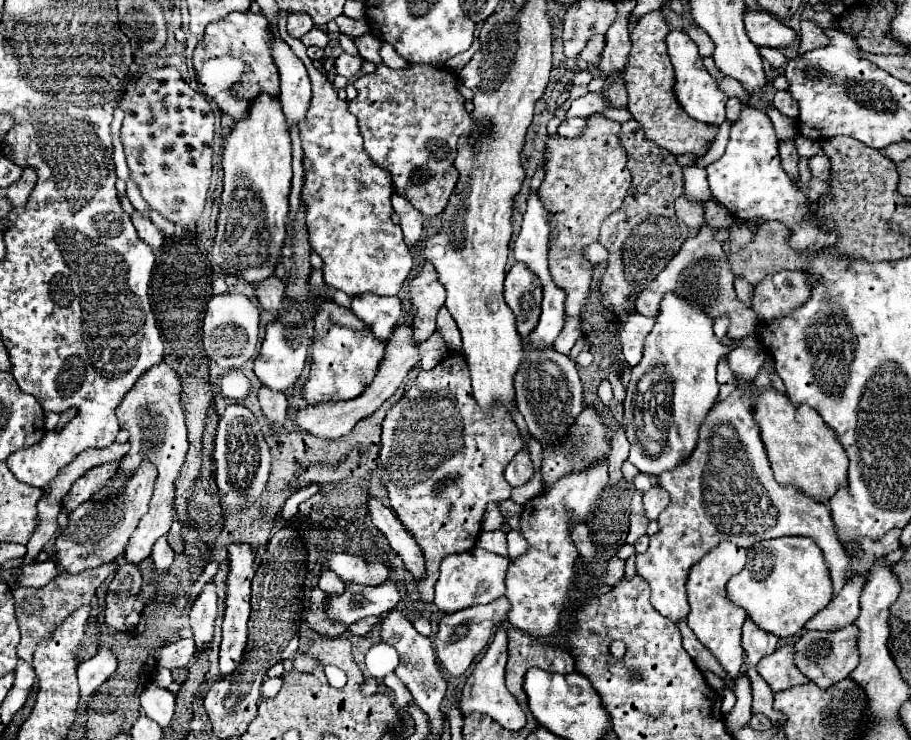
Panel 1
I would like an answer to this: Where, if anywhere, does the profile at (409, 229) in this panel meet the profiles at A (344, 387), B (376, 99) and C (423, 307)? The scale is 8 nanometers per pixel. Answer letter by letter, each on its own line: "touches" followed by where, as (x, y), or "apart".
A: apart
B: touches (411, 203)
C: apart

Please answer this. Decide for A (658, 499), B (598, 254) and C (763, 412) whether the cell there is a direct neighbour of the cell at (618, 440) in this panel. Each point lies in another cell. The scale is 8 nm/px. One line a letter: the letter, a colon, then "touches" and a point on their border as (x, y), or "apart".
A: apart
B: apart
C: apart

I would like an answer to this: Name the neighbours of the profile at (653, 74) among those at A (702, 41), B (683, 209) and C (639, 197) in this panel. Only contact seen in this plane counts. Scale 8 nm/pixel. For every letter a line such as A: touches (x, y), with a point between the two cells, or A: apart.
A: apart
B: apart
C: touches (650, 139)

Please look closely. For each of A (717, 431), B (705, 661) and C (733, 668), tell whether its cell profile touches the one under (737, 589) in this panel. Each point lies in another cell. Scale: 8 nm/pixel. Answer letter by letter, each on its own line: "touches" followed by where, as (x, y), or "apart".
A: touches (814, 542)
B: apart
C: touches (728, 581)

